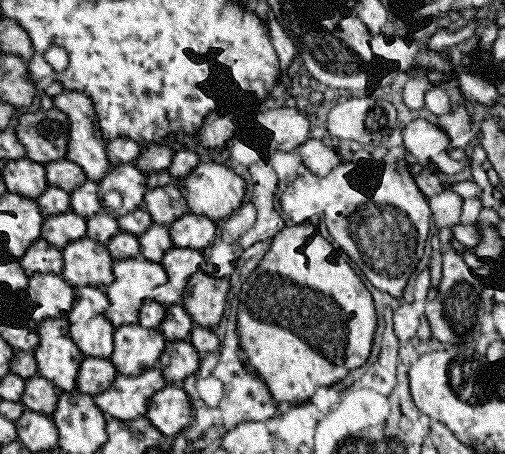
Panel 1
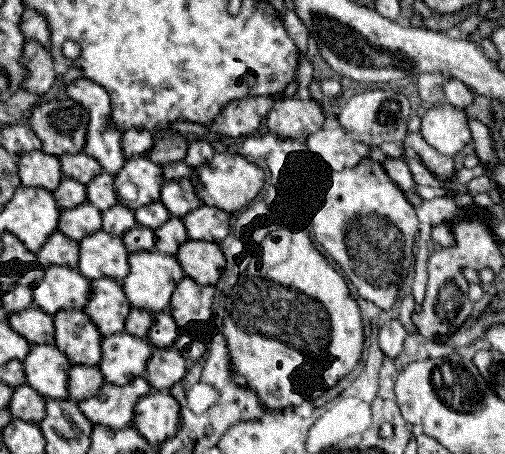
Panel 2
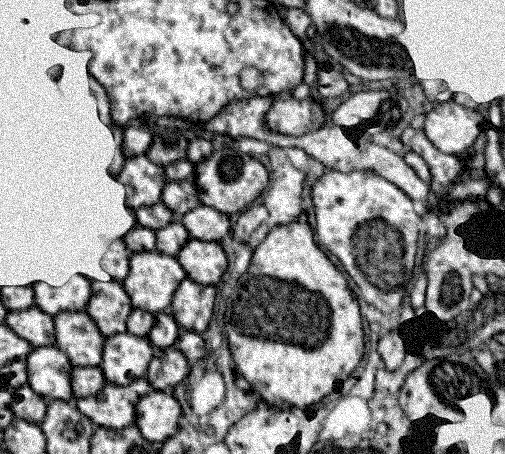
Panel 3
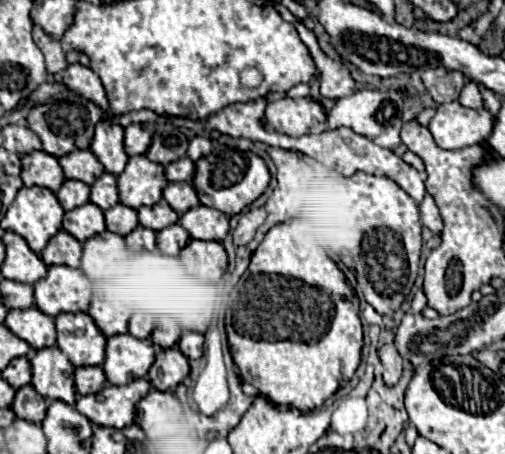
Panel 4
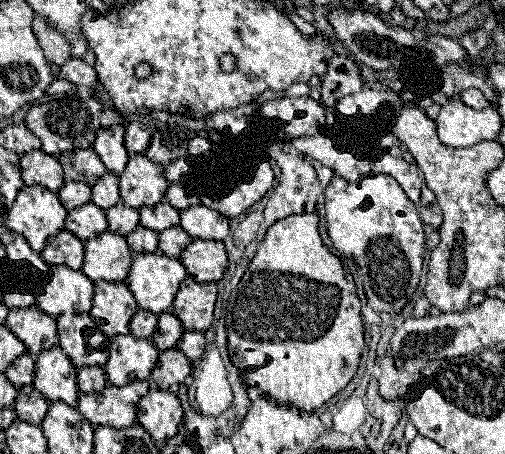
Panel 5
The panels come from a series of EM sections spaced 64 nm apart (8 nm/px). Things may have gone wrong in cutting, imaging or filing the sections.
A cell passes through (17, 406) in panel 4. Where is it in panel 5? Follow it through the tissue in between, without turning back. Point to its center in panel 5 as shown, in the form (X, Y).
(31, 407)

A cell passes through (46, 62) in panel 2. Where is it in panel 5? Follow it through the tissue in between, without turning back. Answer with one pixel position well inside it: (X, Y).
(57, 50)

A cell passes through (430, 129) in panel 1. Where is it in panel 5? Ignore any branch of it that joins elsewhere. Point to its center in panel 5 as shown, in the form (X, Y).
(458, 126)

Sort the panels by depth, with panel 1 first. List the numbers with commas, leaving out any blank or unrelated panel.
1, 2, 3, 4, 5

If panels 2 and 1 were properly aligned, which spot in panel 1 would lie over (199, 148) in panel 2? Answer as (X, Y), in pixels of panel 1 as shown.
(185, 156)

